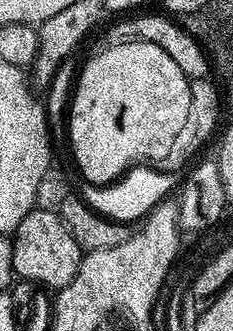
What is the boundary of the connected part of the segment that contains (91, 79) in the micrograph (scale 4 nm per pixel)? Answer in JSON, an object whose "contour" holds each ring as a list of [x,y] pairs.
{"contour":[[[129,43],[109,47],[81,64],[68,107],[68,146],[78,151],[78,163],[82,163],[82,171],[86,171],[90,179],[110,179],[110,175],[118,175],[126,163],[134,163],[134,159],[147,159],[153,155],[164,157],[188,118],[189,104],[190,80],[160,45]]]}

